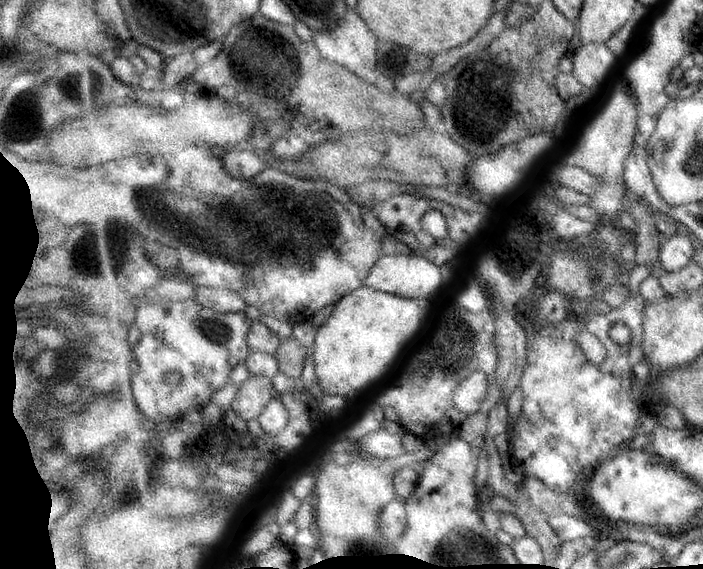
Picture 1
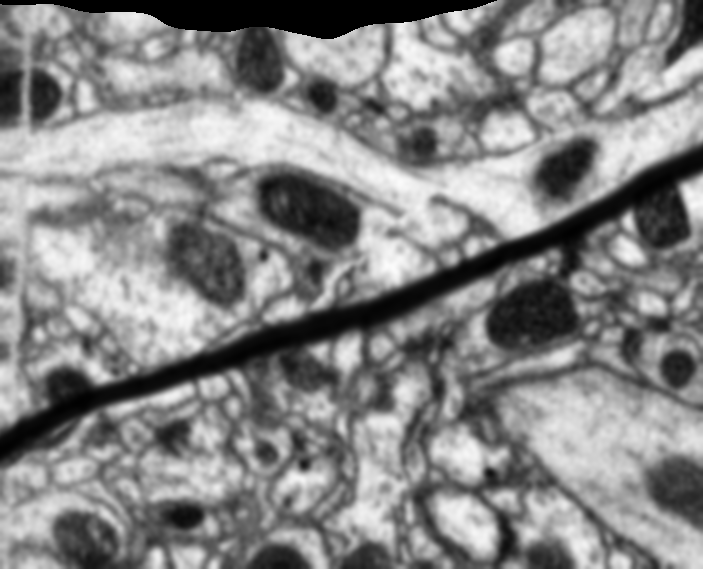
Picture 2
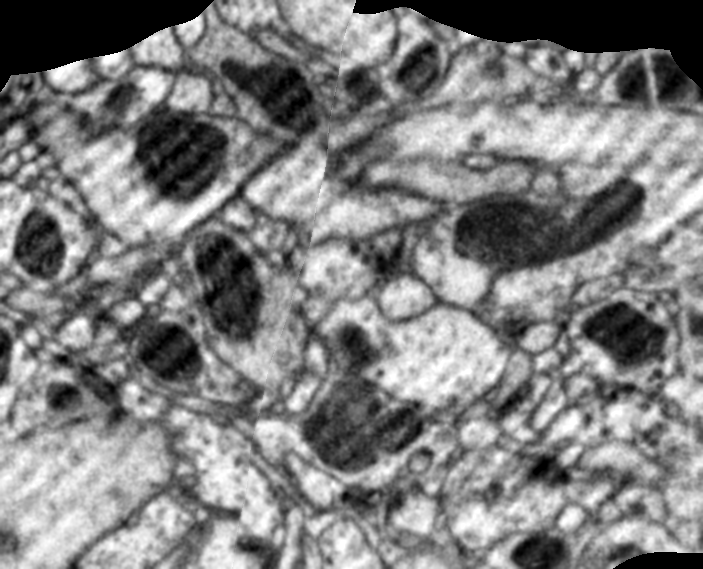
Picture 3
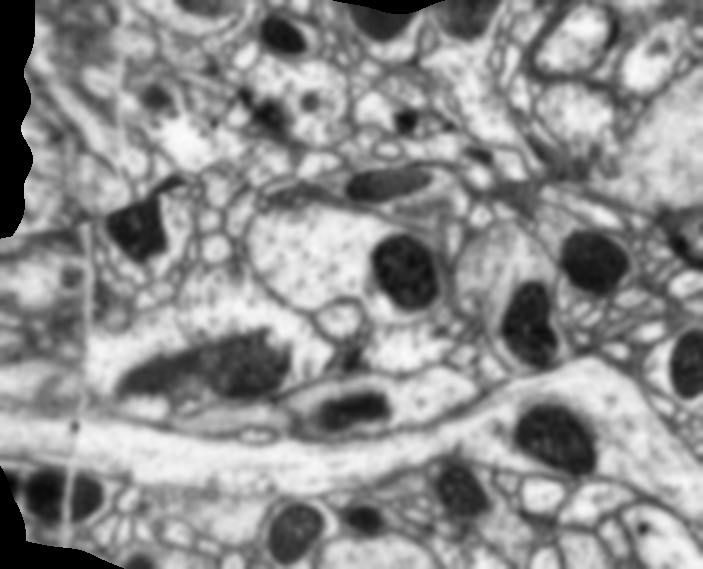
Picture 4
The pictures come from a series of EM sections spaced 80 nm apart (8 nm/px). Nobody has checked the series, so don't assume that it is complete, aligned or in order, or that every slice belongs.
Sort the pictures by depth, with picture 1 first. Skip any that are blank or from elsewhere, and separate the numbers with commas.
1, 3, 4, 2

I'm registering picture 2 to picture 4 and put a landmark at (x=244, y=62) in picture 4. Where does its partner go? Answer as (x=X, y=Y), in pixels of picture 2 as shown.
(x=131, y=479)

